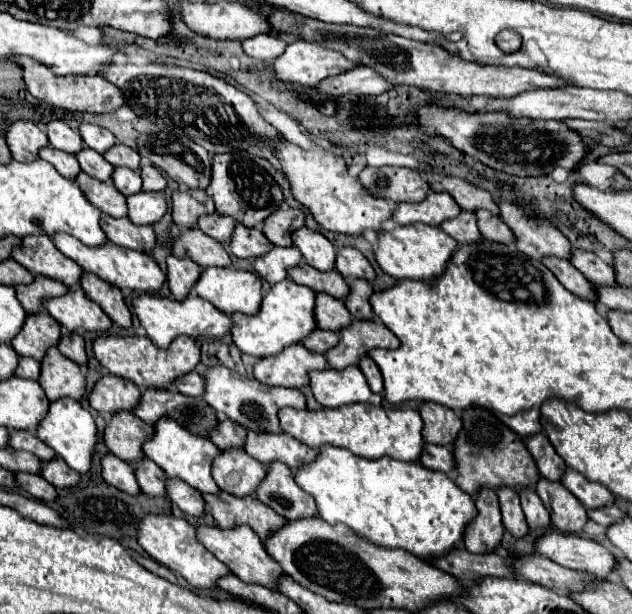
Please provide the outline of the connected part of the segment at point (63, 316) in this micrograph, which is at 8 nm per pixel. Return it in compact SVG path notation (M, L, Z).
M70 286L64 296L48 298L44 308L70 332L104 332L112 326L112 320L84 294L80 286Z

